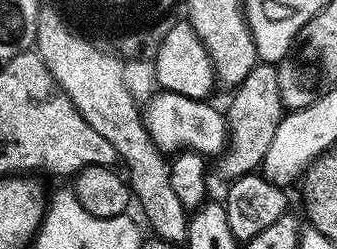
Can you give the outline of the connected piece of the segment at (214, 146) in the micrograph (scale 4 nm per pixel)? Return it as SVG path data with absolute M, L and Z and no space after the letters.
M159 93L159 96L152 101L148 107L145 107L145 118L147 121L147 132L151 134L151 140L154 141L156 147L164 153L198 153L204 157L222 156L223 152L229 146L229 119L226 114L223 115L215 107L210 107L210 102L202 99L190 99L189 97L181 97L180 95L172 95L170 93Z

